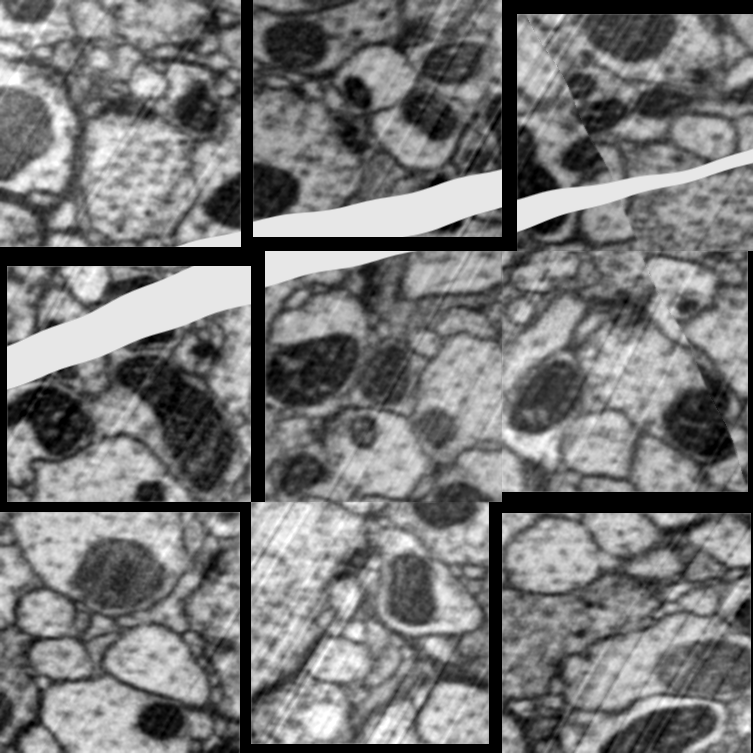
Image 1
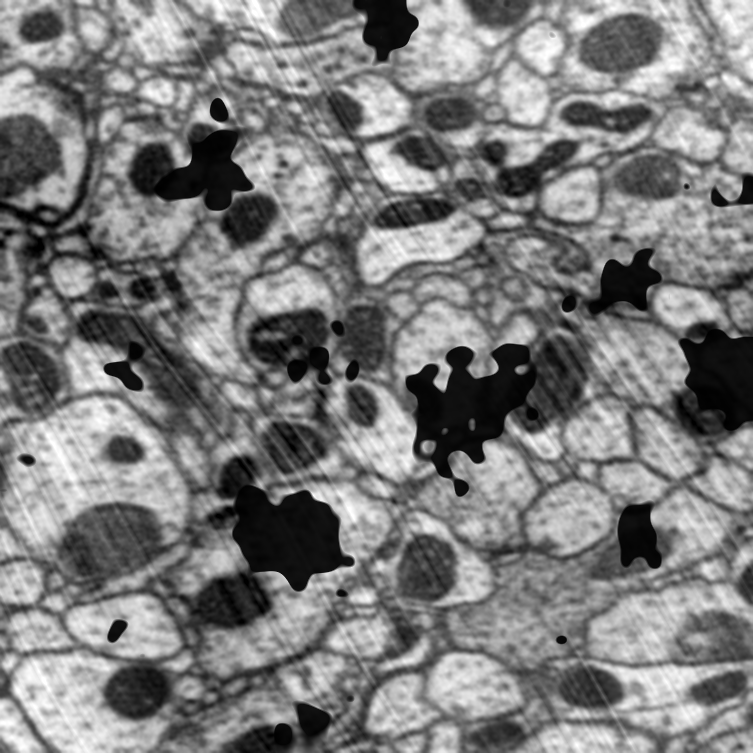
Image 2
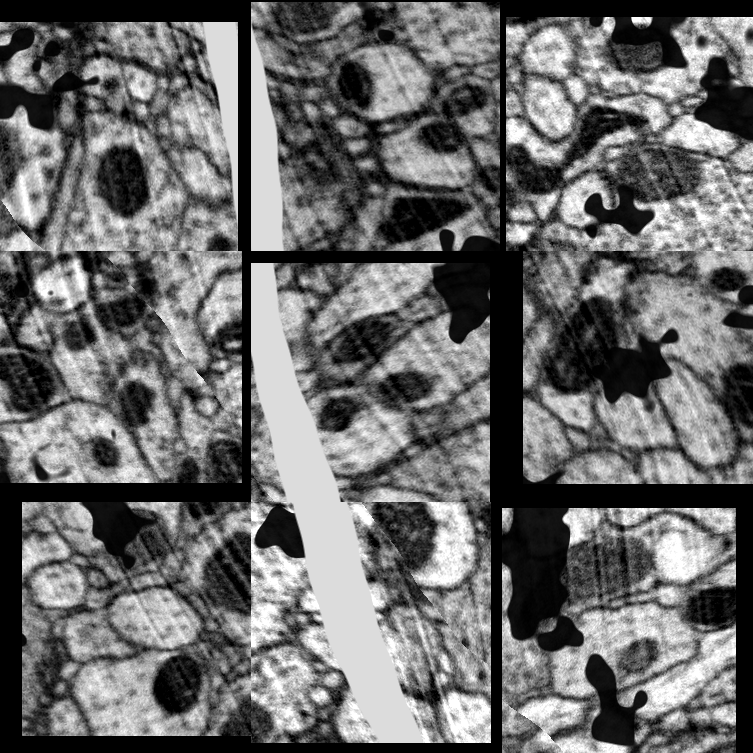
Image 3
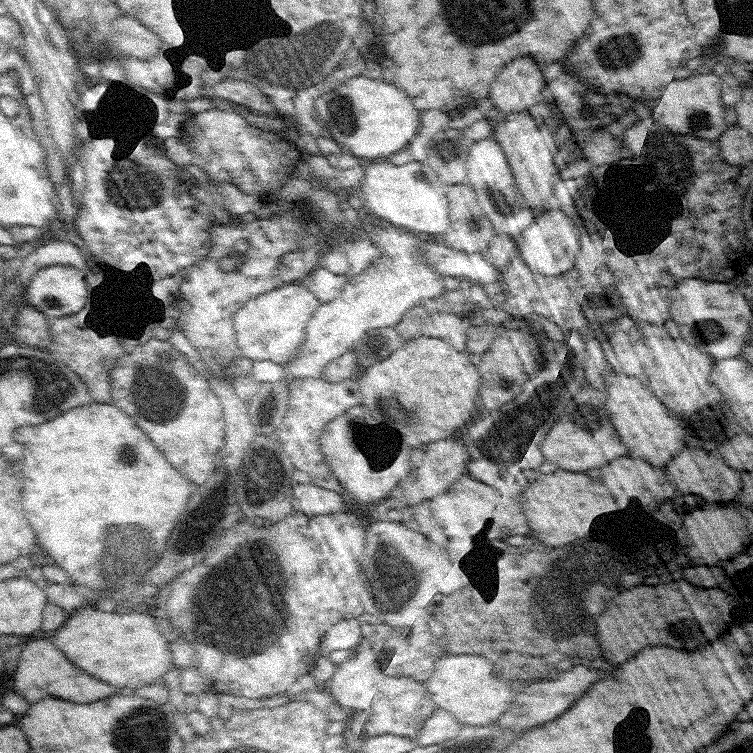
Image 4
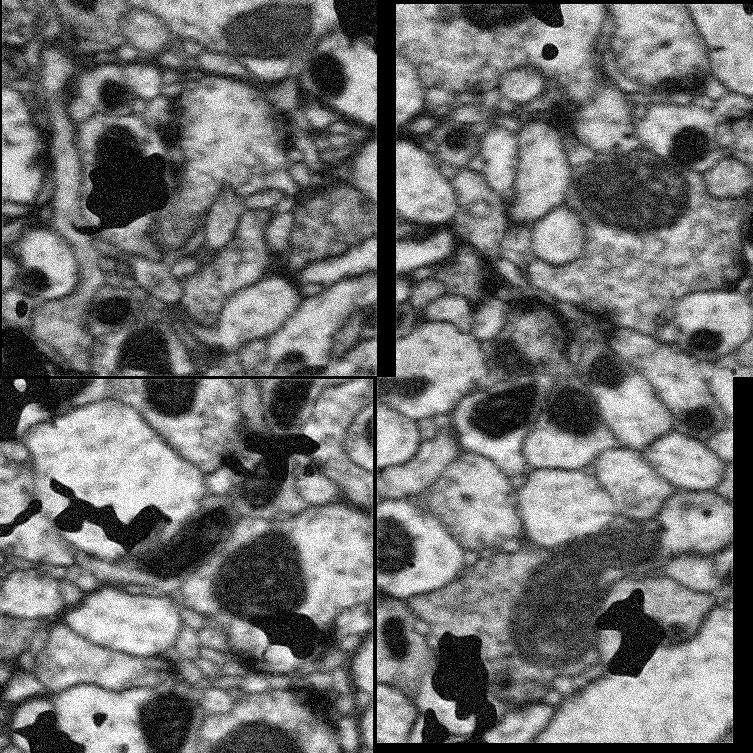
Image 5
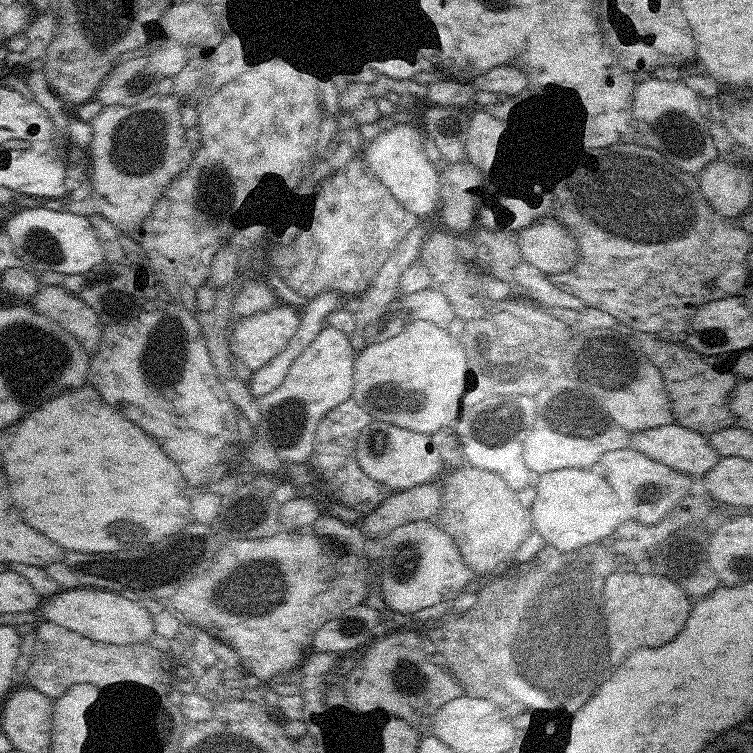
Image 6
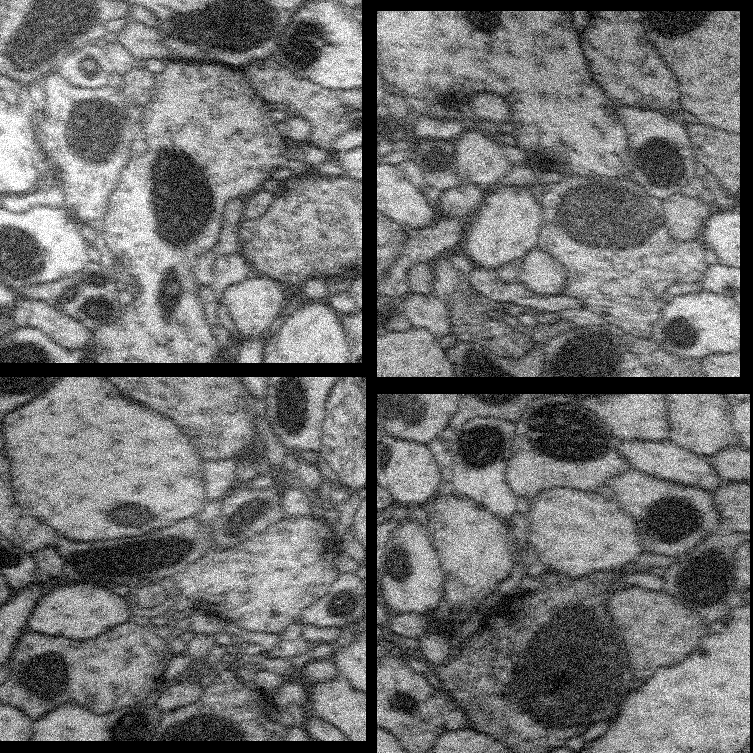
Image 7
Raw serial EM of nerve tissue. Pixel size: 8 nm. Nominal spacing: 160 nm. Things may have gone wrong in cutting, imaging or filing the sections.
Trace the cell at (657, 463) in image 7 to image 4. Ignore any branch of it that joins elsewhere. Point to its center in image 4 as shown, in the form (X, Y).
(696, 473)

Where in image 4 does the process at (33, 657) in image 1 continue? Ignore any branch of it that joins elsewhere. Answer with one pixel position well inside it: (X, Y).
(40, 674)

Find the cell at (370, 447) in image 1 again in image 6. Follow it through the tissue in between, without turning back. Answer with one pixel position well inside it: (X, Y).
(404, 459)

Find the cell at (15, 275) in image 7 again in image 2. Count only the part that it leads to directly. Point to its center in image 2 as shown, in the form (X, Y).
(72, 277)

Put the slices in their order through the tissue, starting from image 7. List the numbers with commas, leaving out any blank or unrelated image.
7, 6, 5, 4, 3, 2, 1

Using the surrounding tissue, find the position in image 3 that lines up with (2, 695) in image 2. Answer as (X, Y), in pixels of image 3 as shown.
(67, 696)

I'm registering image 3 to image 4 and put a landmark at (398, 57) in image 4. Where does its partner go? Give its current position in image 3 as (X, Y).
(413, 15)

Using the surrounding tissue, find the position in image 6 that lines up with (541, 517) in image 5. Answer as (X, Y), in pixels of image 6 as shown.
(547, 516)

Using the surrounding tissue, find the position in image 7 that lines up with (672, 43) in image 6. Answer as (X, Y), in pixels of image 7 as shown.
(659, 89)

